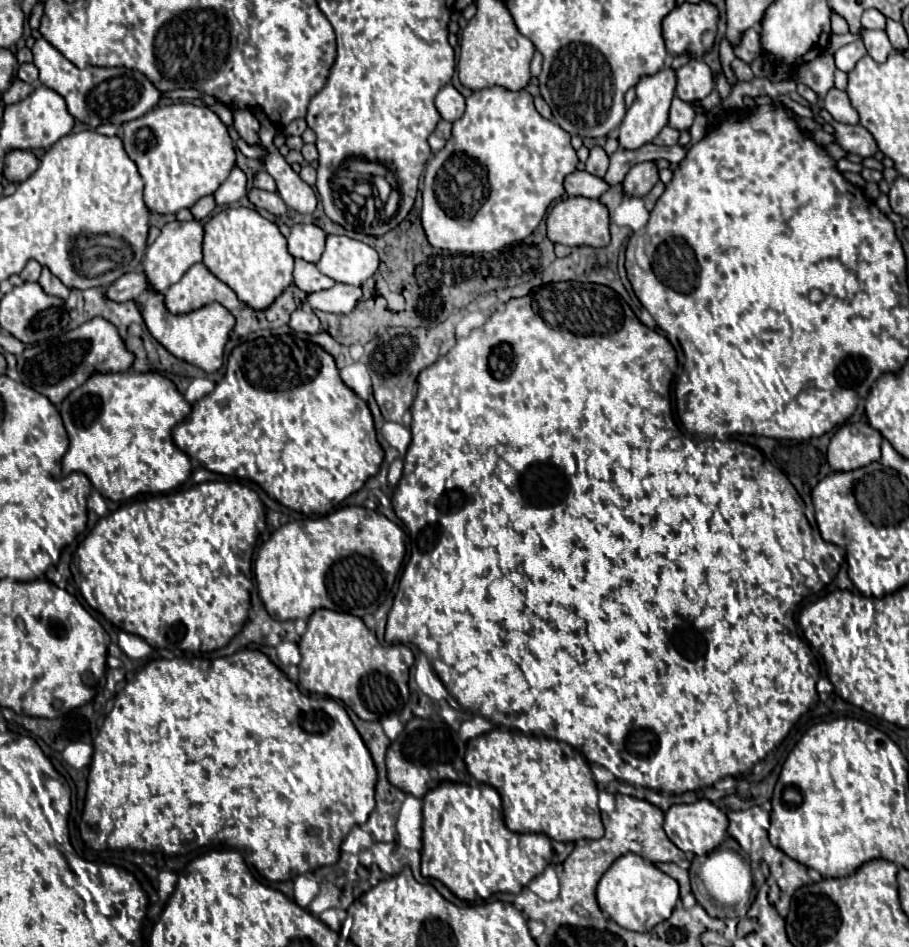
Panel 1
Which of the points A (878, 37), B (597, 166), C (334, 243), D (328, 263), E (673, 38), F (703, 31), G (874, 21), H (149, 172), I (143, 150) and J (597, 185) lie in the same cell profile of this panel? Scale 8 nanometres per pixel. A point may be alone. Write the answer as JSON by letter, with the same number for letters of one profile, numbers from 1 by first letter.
{"A":1,"B":2,"C":3,"D":3,"E":4,"F":4,"G":5,"H":6,"I":6,"J":7}

